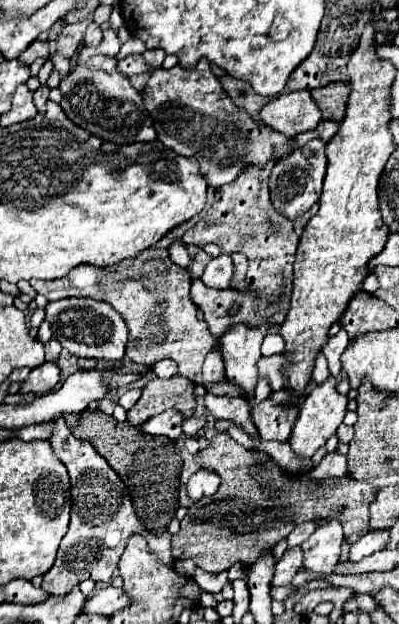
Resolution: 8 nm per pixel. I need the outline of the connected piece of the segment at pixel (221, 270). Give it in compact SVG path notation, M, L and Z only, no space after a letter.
M220 254L210 264L206 264L200 280L208 288L230 288L234 278L234 264L228 254Z

